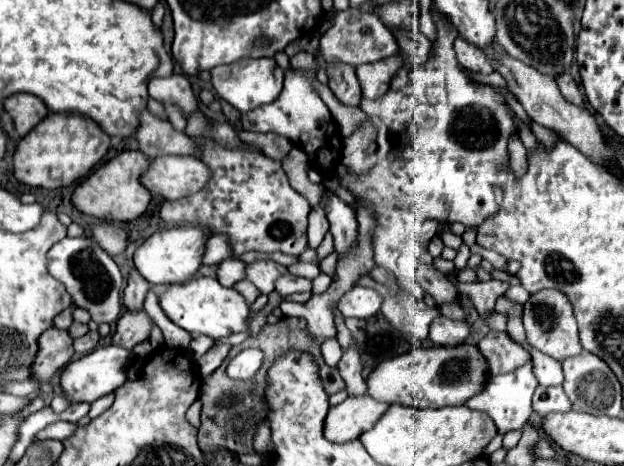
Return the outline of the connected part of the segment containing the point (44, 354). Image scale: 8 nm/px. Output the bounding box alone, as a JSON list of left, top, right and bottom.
[34,327,74,381]

